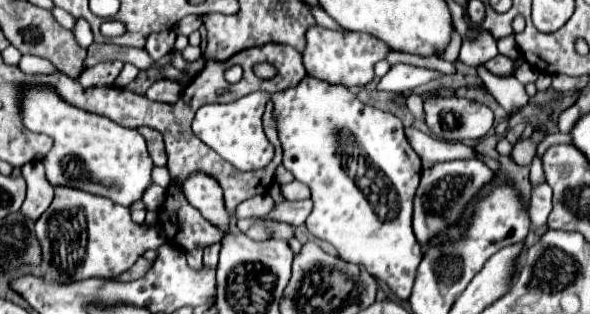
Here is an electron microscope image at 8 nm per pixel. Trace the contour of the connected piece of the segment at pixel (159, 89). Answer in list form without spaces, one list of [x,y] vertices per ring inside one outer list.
[[[156,80],[150,88],[148,88],[148,98],[150,100],[156,100],[156,102],[168,102],[168,104],[174,104],[178,102],[180,94],[182,94],[182,86],[176,82],[176,80]]]

